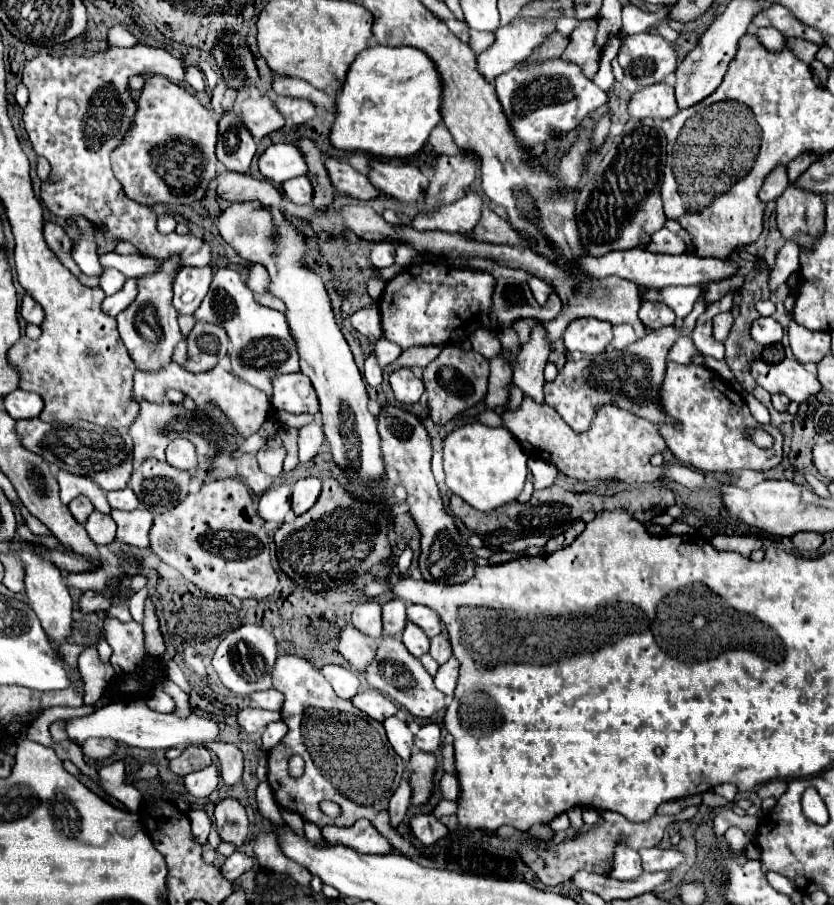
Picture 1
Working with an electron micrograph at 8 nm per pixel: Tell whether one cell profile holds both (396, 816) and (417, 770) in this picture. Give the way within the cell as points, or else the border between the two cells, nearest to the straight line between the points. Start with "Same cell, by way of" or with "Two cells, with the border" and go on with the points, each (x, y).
Two cells, with the border (405, 778), (410, 782), (412, 788), (412, 804)

